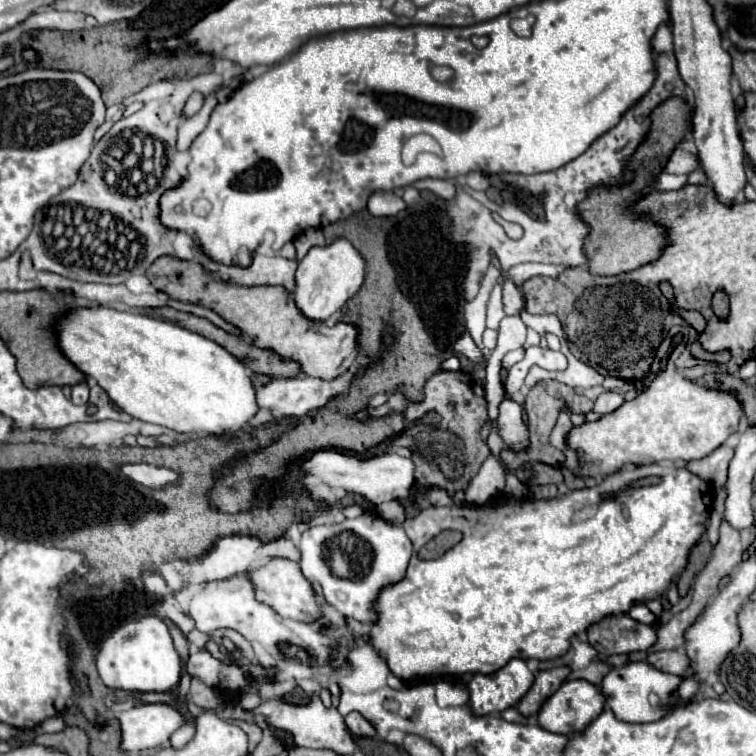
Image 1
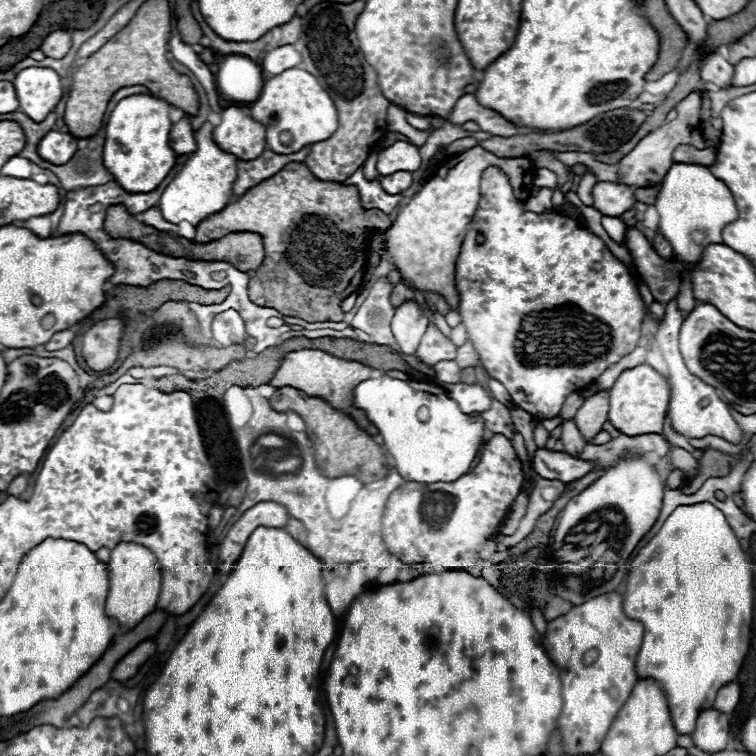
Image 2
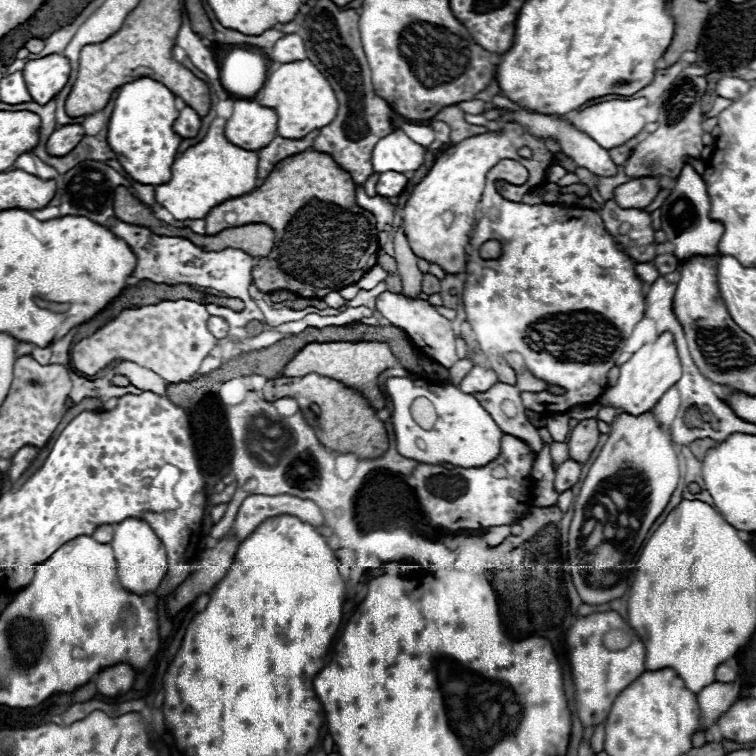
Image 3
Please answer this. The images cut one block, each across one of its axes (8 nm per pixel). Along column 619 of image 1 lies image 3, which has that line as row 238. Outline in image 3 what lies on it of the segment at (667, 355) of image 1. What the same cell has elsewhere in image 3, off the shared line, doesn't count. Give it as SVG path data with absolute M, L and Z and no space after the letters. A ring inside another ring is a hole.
M514 122L502 124L500 132L484 132L484 134L470 136L462 142L450 144L436 158L428 174L414 186L402 210L404 232L416 256L422 256L428 262L440 264L448 274L464 272L466 246L476 220L474 212L482 198L486 174L494 164L505 158L518 160L529 173L525 184L514 186L507 183L507 188L503 189L503 193L501 192L505 199L513 202L521 202L528 190L546 184L546 166L554 162L554 154L546 150L546 140L532 136L528 130L522 130L522 126L514 126ZM522 146L528 146L532 150L532 160L518 156L518 150Z

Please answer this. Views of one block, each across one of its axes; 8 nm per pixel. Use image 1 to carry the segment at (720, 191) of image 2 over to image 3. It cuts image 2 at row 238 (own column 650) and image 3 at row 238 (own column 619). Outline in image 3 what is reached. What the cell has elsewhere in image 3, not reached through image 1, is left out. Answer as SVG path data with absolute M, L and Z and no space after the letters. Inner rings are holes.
M686 164L680 172L680 176L676 178L676 186L672 190L672 194L668 196L668 200L662 206L662 230L668 236L668 242L672 242L676 246L674 254L678 260L690 258L690 256L710 256L716 254L716 246L718 240L722 236L722 224L720 222L712 222L708 218L710 212L710 198L706 192L706 184L702 180L700 174L694 172L694 168L690 164Z

